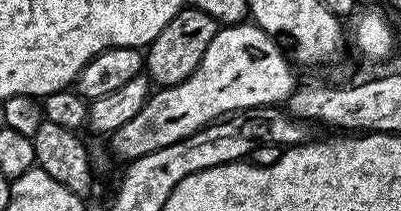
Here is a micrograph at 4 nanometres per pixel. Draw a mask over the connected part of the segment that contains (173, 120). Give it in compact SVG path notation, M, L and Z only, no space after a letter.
M253 22L220 27L199 69L177 86L152 91L145 106L141 106L141 114L125 122L121 130L110 133L111 148L119 152L123 162L130 162L161 150L161 146L173 146L173 142L181 142L207 125L247 108L282 105L297 87L294 70L275 39Z

